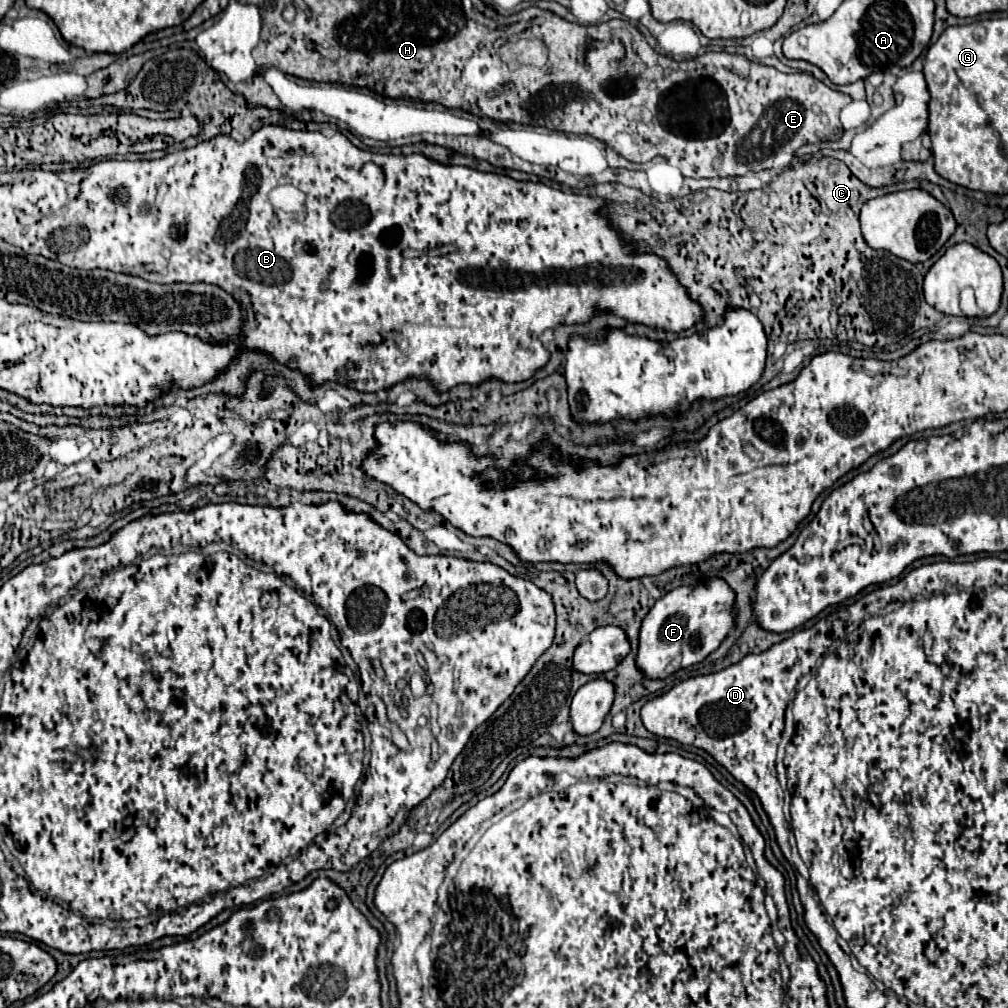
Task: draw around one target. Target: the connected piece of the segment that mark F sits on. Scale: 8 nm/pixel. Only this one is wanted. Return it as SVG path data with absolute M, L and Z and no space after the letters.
M713 577L701 585L677 587L655 601L639 629L639 649L635 665L645 679L665 679L677 669L703 661L719 647L733 629L733 591L729 585Z

